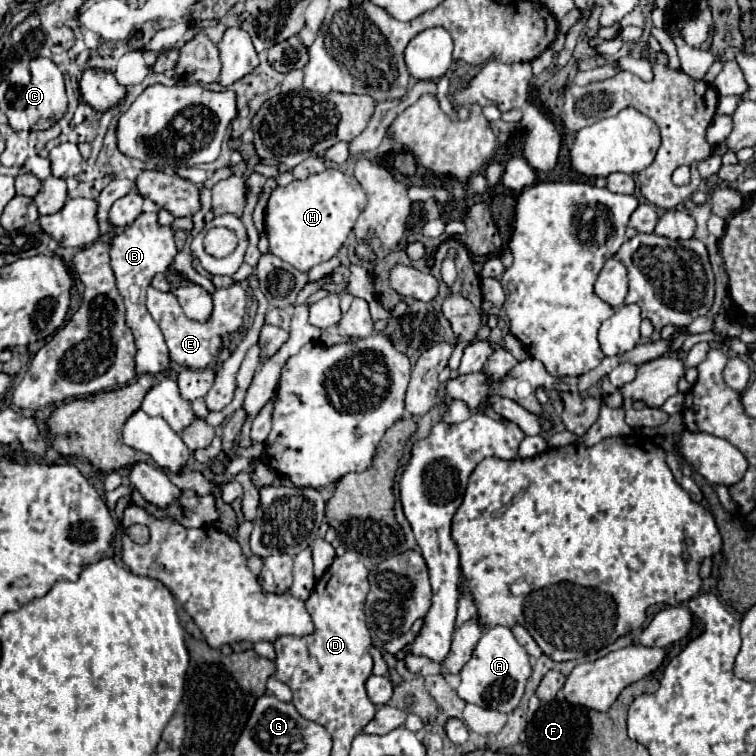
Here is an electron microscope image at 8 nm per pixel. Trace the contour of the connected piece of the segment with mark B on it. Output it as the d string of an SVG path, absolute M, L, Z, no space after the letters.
M140 214L138 220L124 230L124 234L120 234L112 240L112 248L110 248L112 270L114 270L114 276L118 282L118 290L126 304L126 324L132 330L132 334L136 338L136 346L138 346L138 354L136 354L136 372L138 374L158 374L158 372L166 370L166 366L170 362L162 332L160 332L158 324L152 320L150 312L146 310L146 290L148 290L154 274L160 270L158 268L160 260L156 258L156 254L160 252L160 242L164 242L164 246L166 246L164 262L166 262L166 270L168 270L178 252L178 248L174 244L174 232L168 226L160 226L156 214Z

